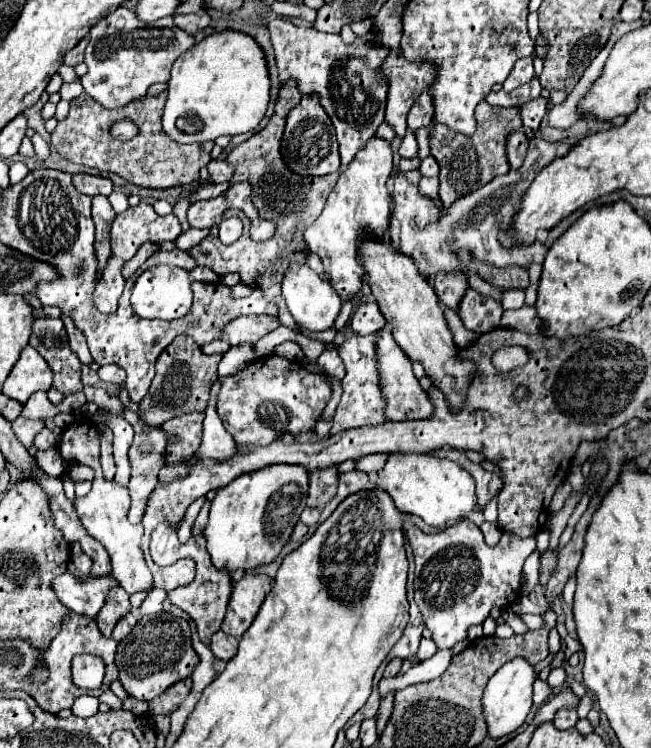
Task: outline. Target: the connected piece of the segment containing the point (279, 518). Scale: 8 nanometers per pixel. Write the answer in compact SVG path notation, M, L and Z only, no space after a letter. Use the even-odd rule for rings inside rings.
M273 464L251 474L243 474L217 492L211 500L209 520L203 530L207 552L217 570L253 570L273 562L289 542L303 508L307 506L309 474L301 466ZM273 500L273 508L271 506Z

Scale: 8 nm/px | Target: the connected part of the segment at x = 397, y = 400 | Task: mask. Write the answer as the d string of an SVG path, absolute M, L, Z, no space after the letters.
M387 330L377 332L377 362L379 362L379 370L381 370L383 394L385 394L385 400L387 400L387 410L385 410L387 420L399 422L399 420L425 420L425 418L431 418L435 408L433 408L427 392L421 390L419 380L413 376L409 358L405 356L405 352L401 348L397 348L393 336Z

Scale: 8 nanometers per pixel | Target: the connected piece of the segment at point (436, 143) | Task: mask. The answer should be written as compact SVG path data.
M483 100L475 108L475 120L477 120L477 128L471 136L451 132L449 128L445 128L441 124L437 124L429 132L429 148L441 168L441 172L439 172L439 198L445 200L445 204L451 204L457 196L463 196L471 190L481 188L483 184L487 184L495 176L509 172L505 144L507 144L509 134L523 126L521 118L517 116L517 108L493 108Z

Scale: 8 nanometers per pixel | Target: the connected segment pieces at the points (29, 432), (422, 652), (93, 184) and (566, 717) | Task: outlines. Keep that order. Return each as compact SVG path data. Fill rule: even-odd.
M19 416L19 418L13 422L13 430L15 430L17 438L21 440L21 444L23 444L25 448L29 448L29 446L33 444L33 436L35 436L37 432L41 432L43 426L45 426L43 420L27 420L27 418L23 418L23 416Z
M423 638L421 646L419 646L419 652L417 652L417 658L423 662L423 660L431 658L435 652L437 652L437 646L433 644L433 640L431 638Z
M73 174L73 186L87 196L109 196L113 192L113 182L109 178L101 176L89 176L89 174Z
M565 708L565 710L559 710L557 714L555 714L555 720L553 720L553 724L555 724L555 728L559 728L559 730L567 730L567 728L573 728L575 724L577 724L577 710L575 708Z

